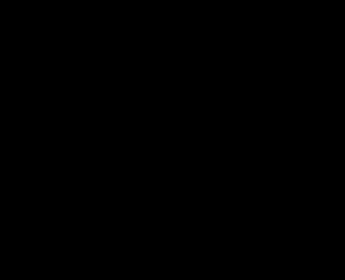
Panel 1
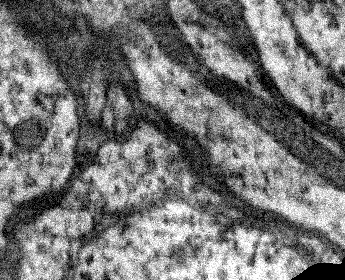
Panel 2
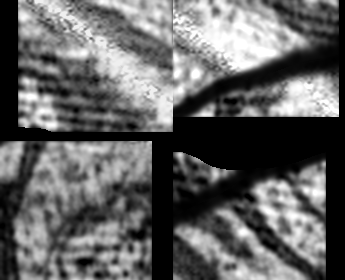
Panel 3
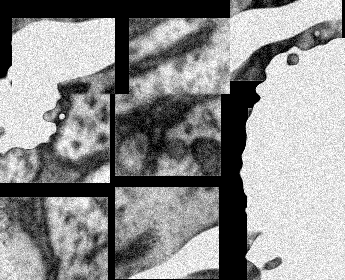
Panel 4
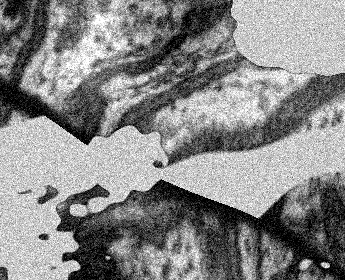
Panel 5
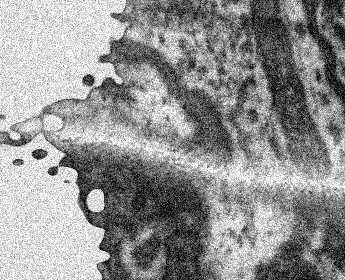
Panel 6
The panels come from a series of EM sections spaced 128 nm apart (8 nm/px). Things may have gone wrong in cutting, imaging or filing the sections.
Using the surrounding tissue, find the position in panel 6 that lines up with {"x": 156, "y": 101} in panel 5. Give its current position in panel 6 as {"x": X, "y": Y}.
{"x": 181, "y": 129}

